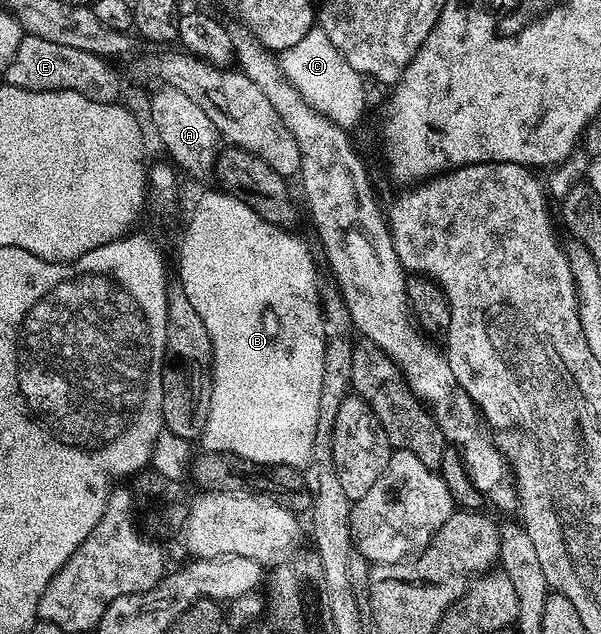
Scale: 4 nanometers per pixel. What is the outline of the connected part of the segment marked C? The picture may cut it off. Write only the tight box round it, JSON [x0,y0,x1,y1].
[279,28,366,130]

